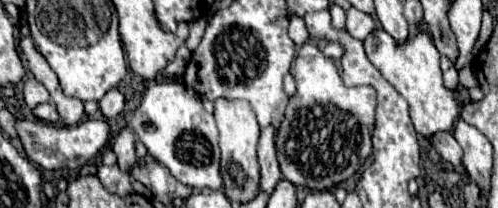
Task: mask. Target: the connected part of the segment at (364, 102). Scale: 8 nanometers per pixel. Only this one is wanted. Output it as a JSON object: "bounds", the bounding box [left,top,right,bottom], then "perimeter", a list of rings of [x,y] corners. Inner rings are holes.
{"bounds":[275,43,377,191],"perimeter":[[[315,43],[301,45],[291,75],[297,91],[289,99],[275,135],[281,175],[285,181],[307,187],[309,191],[327,191],[347,181],[371,155],[377,105],[375,89],[367,85],[345,87],[335,63]]]}

